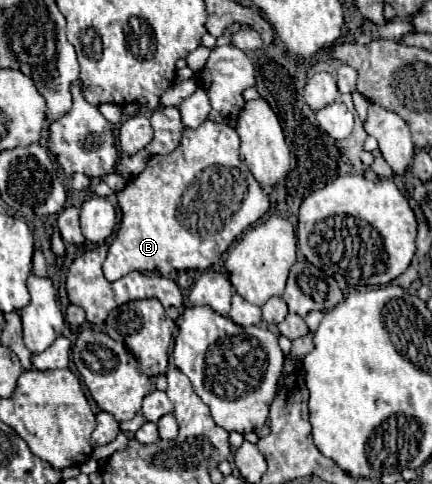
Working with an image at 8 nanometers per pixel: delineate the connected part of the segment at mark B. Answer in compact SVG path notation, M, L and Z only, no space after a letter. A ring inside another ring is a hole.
M206 119L198 129L184 129L180 145L170 155L150 157L144 171L116 193L122 219L104 261L104 277L108 281L116 281L132 271L168 277L172 271L204 271L212 267L222 253L270 209L268 195L264 195L258 181L250 175L250 171L246 171L246 165L238 157L238 147L240 139L236 129Z

